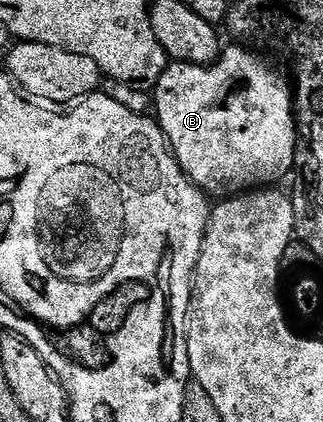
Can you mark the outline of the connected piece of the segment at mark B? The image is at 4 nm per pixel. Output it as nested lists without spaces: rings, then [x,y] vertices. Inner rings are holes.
[[[226,47],[213,64],[170,63],[155,81],[155,88],[151,94],[155,119],[182,172],[198,189],[206,193],[244,194],[276,185],[276,180],[294,171],[299,147],[294,93],[281,85],[276,67],[251,49]]]

